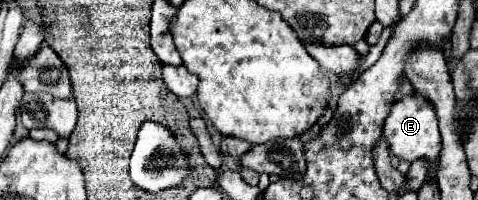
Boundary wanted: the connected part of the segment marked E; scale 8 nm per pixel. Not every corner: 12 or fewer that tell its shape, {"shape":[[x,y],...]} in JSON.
{"shape":[[420,93],[400,97],[384,119],[390,153],[428,161],[442,149],[436,109]]}

